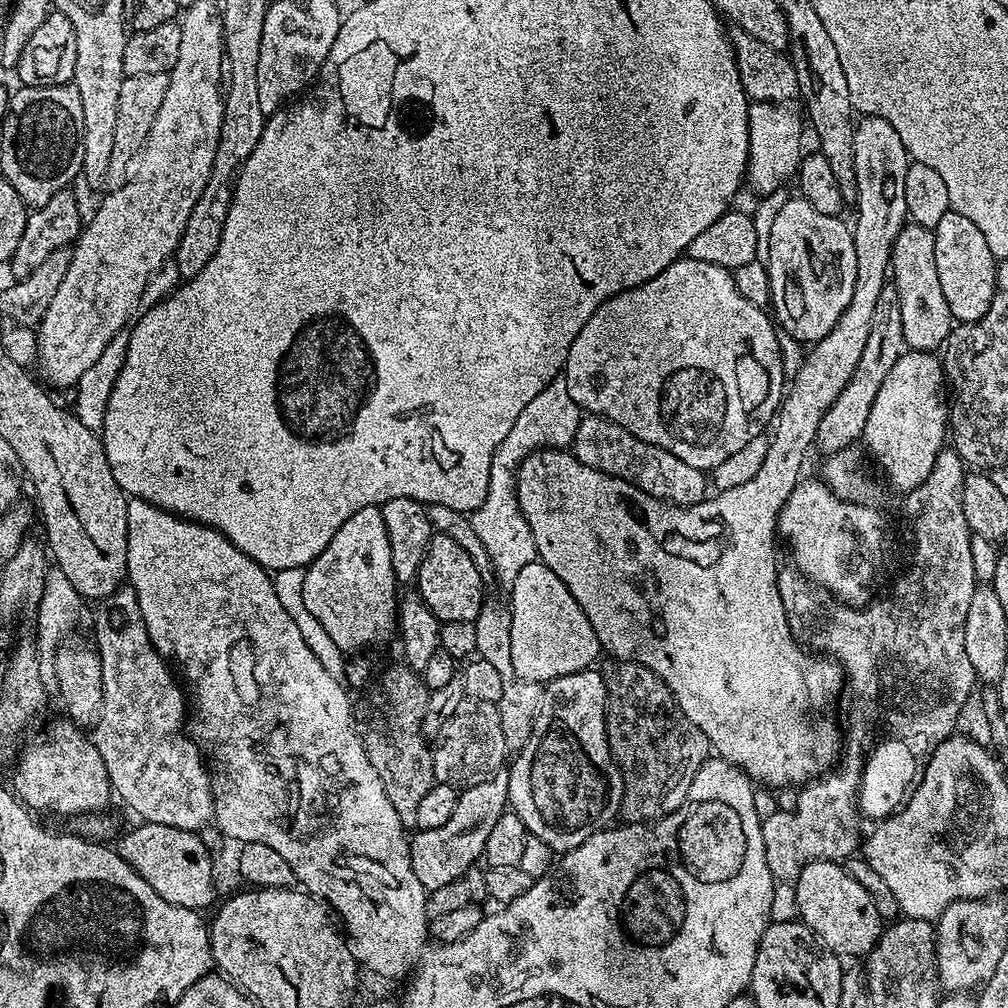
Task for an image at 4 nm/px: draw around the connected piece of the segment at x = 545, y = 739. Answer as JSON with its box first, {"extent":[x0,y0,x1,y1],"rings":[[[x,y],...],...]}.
{"extent":[506,667,624,854],"rings":[[[595,667],[559,676],[543,685],[530,742],[515,753],[516,761],[506,772],[511,811],[522,818],[531,835],[542,838],[556,854],[582,846],[593,834],[611,825],[620,810],[624,779],[608,749],[605,696],[604,680]]]}

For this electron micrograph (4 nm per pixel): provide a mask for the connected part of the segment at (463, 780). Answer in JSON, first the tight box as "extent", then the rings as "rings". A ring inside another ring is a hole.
{"extent":[432,697,509,790],"rings":[[[463,697],[454,713],[444,721],[436,741],[432,756],[435,781],[457,790],[492,779],[503,769],[502,764],[508,758],[509,751],[495,704],[468,697]]]}

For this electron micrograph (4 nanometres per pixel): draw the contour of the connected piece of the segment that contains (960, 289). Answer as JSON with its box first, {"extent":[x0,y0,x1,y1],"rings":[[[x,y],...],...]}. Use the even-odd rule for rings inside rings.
{"extent":[934,210,998,324],"rings":[[[949,210],[942,214],[938,226],[934,229],[934,259],[938,270],[938,282],[942,286],[942,298],[946,298],[946,306],[950,306],[950,314],[953,321],[961,324],[973,324],[990,310],[990,302],[996,297],[998,291],[996,286],[996,262],[994,254],[990,254],[990,246],[982,235],[982,230],[965,218],[963,214]]]}

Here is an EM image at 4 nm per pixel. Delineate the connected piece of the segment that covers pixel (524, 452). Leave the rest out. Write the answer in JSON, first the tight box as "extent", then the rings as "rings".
{"extent":[470,378,582,588],"rings":[[[562,378],[552,380],[531,400],[518,414],[518,422],[514,422],[514,430],[502,438],[502,446],[494,450],[494,458],[490,462],[490,486],[485,501],[470,519],[474,526],[474,534],[482,541],[486,554],[492,563],[492,576],[504,588],[510,588],[518,573],[526,566],[537,563],[534,534],[530,534],[530,526],[522,514],[520,504],[516,501],[516,471],[520,463],[530,454],[542,451],[543,448],[567,449],[571,445],[574,434],[582,419],[582,409],[570,398],[570,390],[566,390],[566,382]]]}

